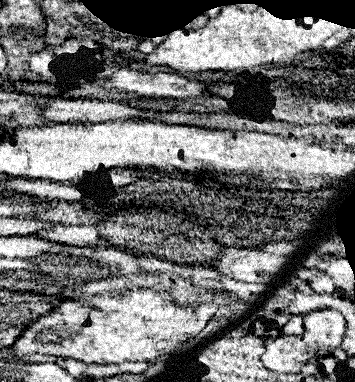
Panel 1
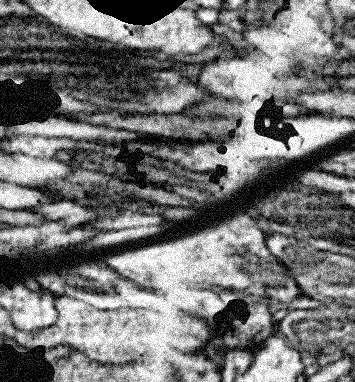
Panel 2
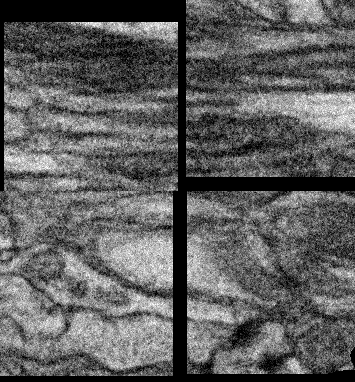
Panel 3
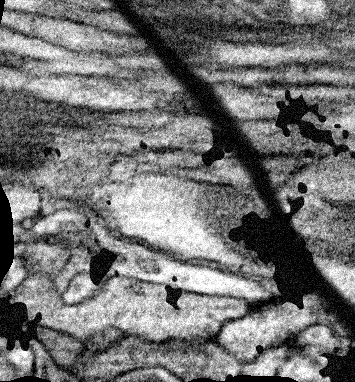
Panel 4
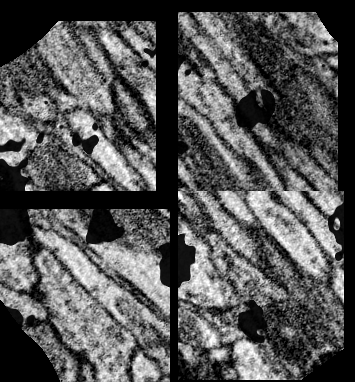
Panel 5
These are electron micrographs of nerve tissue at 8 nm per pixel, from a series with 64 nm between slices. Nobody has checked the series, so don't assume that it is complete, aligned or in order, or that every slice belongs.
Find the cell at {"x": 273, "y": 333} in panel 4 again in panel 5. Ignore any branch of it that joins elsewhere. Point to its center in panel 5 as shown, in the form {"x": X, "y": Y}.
{"x": 8, "y": 251}

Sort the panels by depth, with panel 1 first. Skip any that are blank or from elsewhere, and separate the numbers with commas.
1, 2, 3, 4, 5

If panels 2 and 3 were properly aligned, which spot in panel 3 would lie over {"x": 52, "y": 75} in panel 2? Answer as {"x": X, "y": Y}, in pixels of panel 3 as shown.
{"x": 50, "y": 72}

